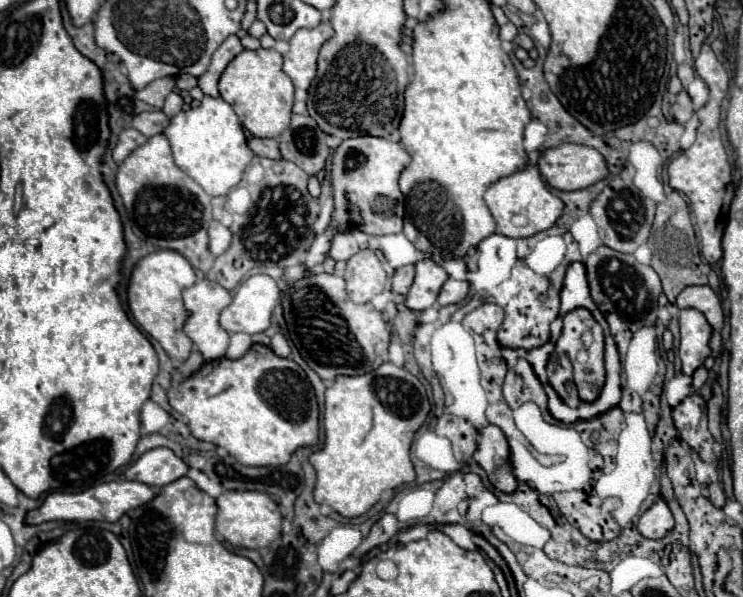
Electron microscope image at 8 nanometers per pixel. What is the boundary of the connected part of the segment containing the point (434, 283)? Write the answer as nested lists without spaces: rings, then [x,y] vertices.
[[[422,258],[414,266],[416,266],[416,278],[406,294],[406,306],[410,310],[426,310],[436,302],[438,292],[446,282],[448,274],[440,264],[436,264],[430,258]]]

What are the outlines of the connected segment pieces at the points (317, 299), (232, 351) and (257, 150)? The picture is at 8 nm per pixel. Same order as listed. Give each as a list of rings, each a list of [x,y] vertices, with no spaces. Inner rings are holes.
[[[322,272],[300,278],[282,296],[282,308],[294,346],[306,364],[324,380],[334,380],[340,374],[366,374],[388,360],[390,332],[382,314],[368,302],[354,304],[346,296],[344,278],[336,274]]]
[[[230,334],[230,344],[226,350],[226,358],[236,360],[242,358],[252,346],[252,338],[248,334]]]
[[[250,136],[250,138],[248,138],[248,148],[250,148],[256,156],[280,158],[278,140],[274,140],[274,138],[256,138],[256,136]]]

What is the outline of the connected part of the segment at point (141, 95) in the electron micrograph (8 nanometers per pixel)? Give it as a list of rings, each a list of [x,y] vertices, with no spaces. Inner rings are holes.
[[[162,78],[162,80],[154,80],[150,82],[146,88],[136,92],[136,98],[154,106],[154,108],[162,108],[164,98],[174,90],[174,78]]]

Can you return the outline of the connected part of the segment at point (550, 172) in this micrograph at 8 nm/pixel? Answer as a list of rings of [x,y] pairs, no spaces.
[[[562,142],[538,158],[540,176],[556,190],[580,190],[608,174],[604,156],[588,146]]]

